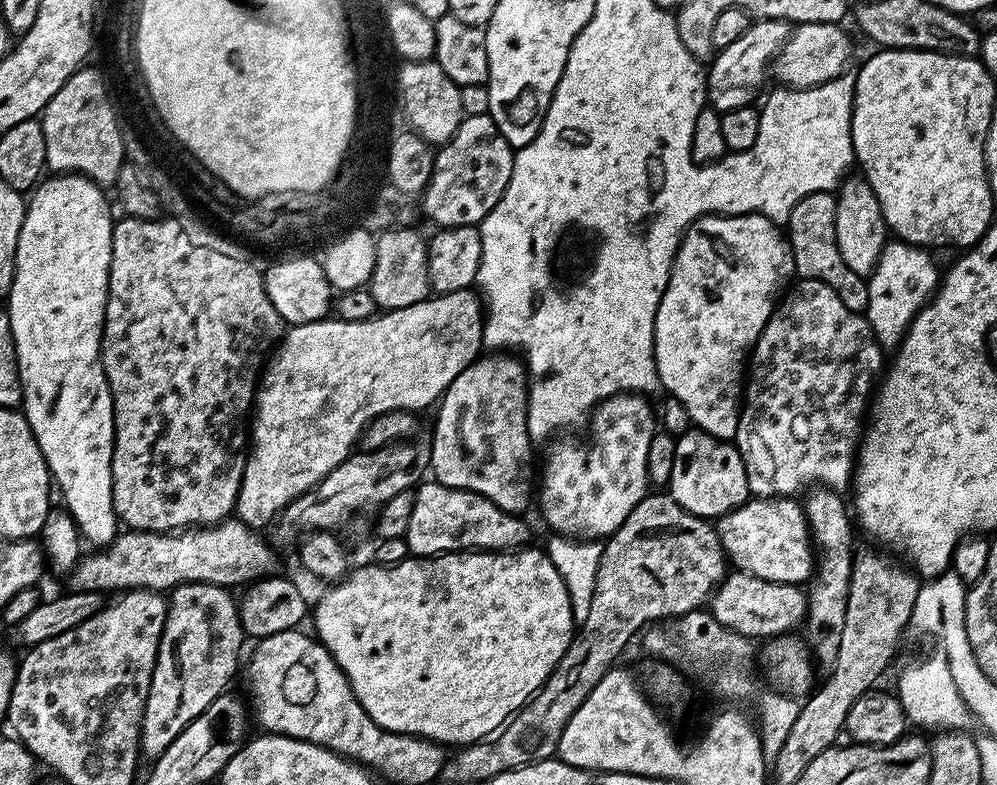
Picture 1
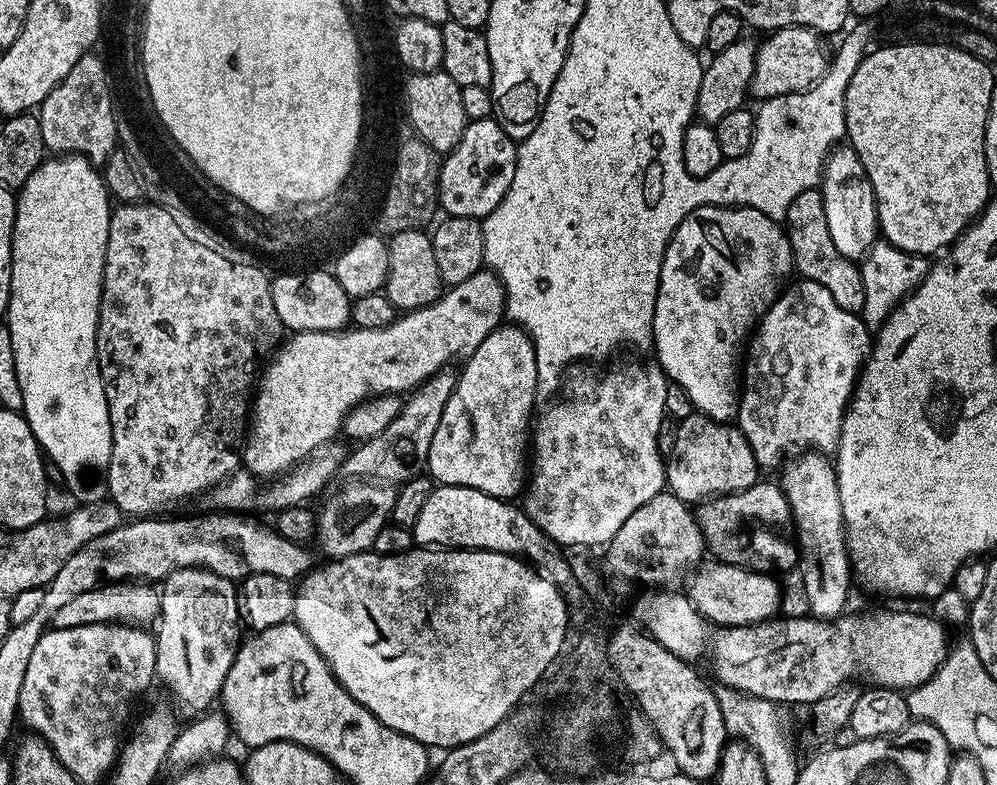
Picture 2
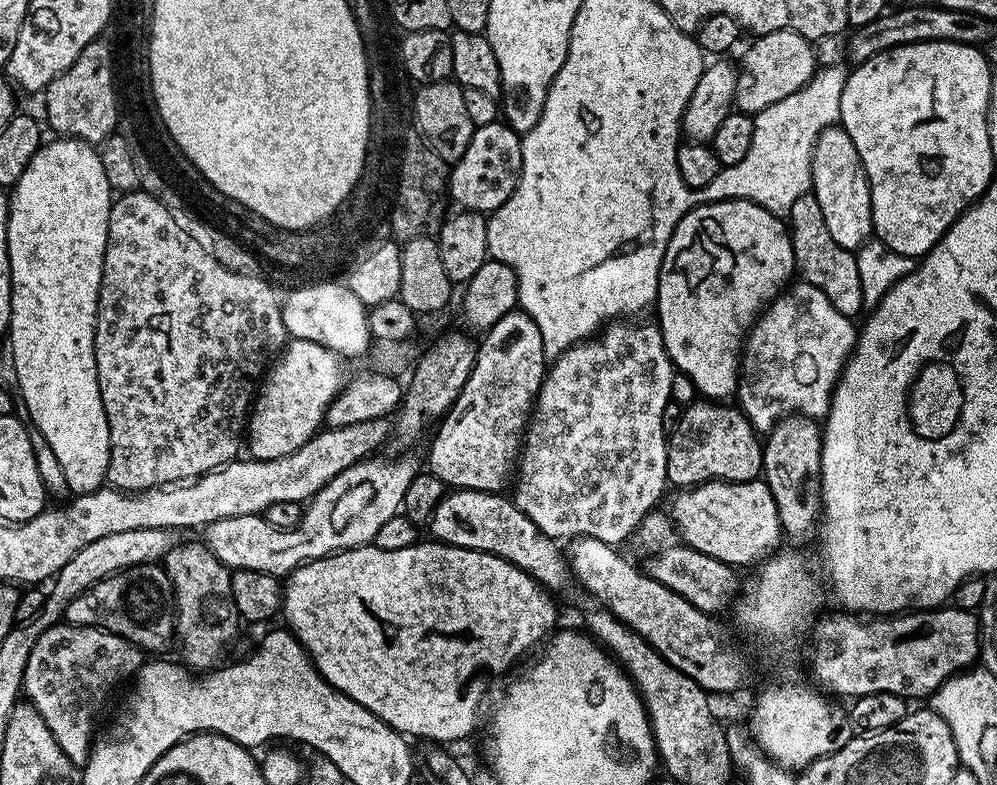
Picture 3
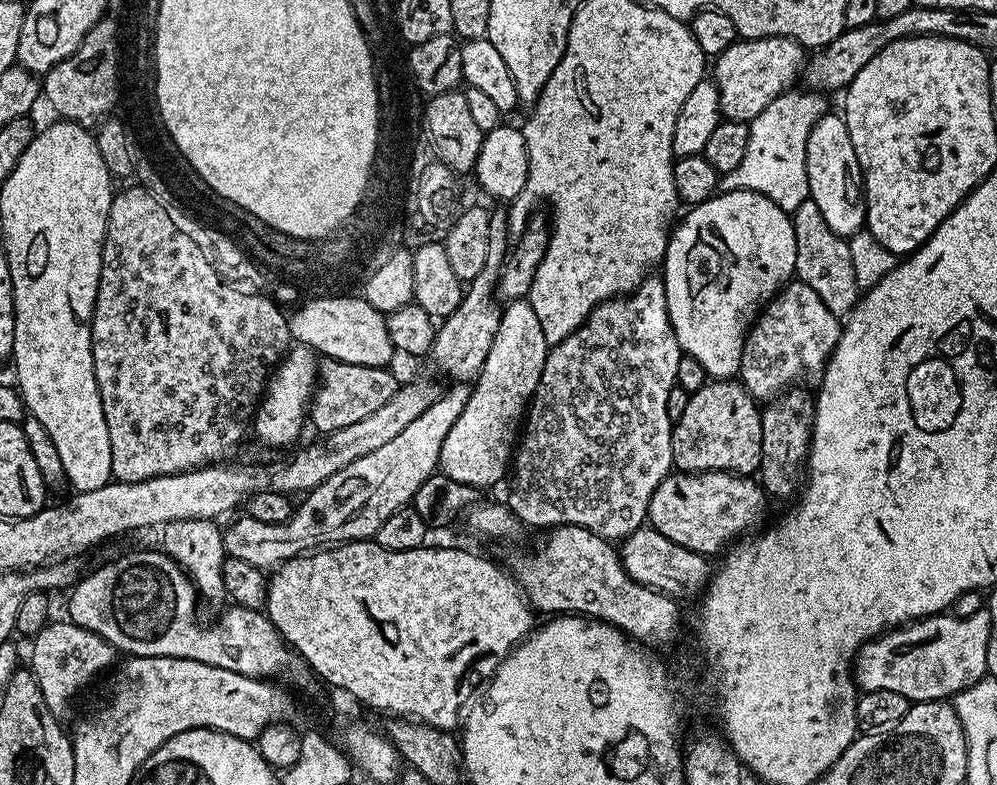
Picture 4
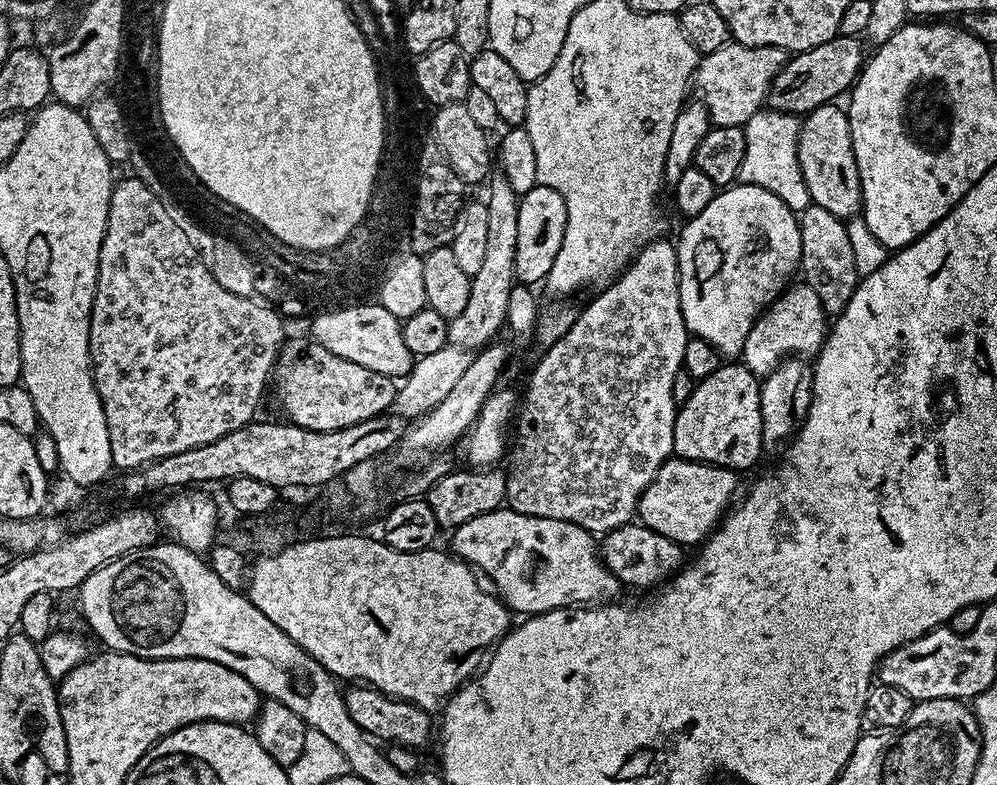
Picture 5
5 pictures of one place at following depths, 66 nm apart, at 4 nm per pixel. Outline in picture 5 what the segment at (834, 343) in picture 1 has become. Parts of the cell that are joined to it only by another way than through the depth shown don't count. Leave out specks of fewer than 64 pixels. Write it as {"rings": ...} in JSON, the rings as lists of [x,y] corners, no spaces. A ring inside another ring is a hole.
{"rings":[[[789,283],[780,297],[761,312],[750,334],[746,334],[742,363],[758,378],[769,376],[782,360],[815,357],[824,345],[825,335],[826,313],[822,302],[818,302],[818,294],[806,283]]]}

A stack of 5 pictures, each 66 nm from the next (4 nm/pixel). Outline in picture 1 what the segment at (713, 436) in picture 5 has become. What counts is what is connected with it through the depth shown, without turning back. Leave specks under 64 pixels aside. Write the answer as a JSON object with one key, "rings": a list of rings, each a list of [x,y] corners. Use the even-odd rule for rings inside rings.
{"rings":[[[699,430],[683,432],[676,437],[674,467],[666,492],[690,514],[705,518],[722,517],[750,498],[742,454],[733,441],[719,440]]]}

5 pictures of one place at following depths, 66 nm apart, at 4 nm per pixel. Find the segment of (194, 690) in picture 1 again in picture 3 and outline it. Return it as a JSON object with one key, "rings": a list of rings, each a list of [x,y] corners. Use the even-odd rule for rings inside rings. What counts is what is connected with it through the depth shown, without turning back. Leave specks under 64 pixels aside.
{"rings":[[[203,542],[177,543],[164,557],[162,567],[168,572],[174,593],[174,636],[177,641],[180,639],[179,659],[192,670],[215,669],[225,659],[224,651],[231,646],[236,631],[242,626],[242,619],[231,593],[232,572],[225,564],[218,562],[218,558],[214,558],[208,545]]]}

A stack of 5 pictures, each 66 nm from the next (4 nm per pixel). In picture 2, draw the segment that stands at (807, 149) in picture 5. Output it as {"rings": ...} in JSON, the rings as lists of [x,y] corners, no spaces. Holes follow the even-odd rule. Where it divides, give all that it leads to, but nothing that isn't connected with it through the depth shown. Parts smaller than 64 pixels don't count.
{"rings":[[[841,143],[828,153],[818,187],[826,206],[826,222],[830,226],[830,239],[834,241],[834,247],[846,258],[857,262],[863,260],[872,243],[881,235],[880,219],[870,178],[862,166],[862,158],[858,158],[851,144]]]}

